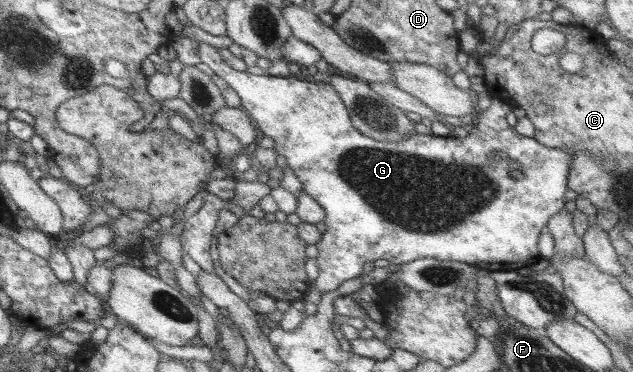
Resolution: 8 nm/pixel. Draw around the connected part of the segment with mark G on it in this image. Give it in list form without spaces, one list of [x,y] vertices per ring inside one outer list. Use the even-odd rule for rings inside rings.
[[[199,42],[200,62],[207,64],[215,76],[223,78],[225,84],[229,88],[233,88],[239,96],[240,109],[243,112],[247,112],[250,116],[253,126],[259,130],[261,138],[271,138],[273,140],[274,152],[283,156],[287,161],[287,167],[289,167],[295,176],[303,184],[303,193],[307,194],[312,200],[318,202],[323,208],[325,226],[327,231],[321,236],[321,240],[316,244],[318,248],[318,256],[316,257],[318,266],[319,277],[313,282],[315,289],[318,292],[333,293],[338,290],[338,287],[345,281],[351,280],[354,277],[359,277],[363,273],[363,266],[365,262],[374,262],[379,258],[387,260],[388,264],[407,264],[408,262],[421,259],[421,258],[433,258],[440,261],[455,261],[459,263],[465,263],[473,265],[475,267],[481,267],[486,264],[493,264],[493,270],[497,270],[497,266],[505,266],[505,264],[511,264],[513,266],[519,266],[519,268],[525,266],[531,266],[534,262],[541,259],[541,254],[537,250],[537,241],[539,241],[539,235],[545,232],[547,222],[555,214],[565,209],[565,192],[567,185],[567,178],[571,170],[572,157],[574,156],[574,150],[572,148],[546,148],[541,146],[537,140],[531,137],[519,136],[469,136],[465,135],[464,138],[454,138],[452,136],[433,136],[421,133],[411,134],[407,136],[406,140],[399,143],[385,143],[372,140],[371,137],[363,135],[357,128],[353,128],[351,124],[351,118],[349,118],[349,112],[343,104],[343,100],[339,98],[339,94],[335,92],[335,88],[330,83],[320,82],[307,82],[303,78],[300,80],[297,76],[293,77],[277,77],[272,75],[261,75],[254,77],[247,71],[239,72],[235,68],[231,68],[227,62],[223,62],[221,54],[219,54],[219,48],[214,47],[205,42]],[[499,152],[507,154],[509,156],[519,156],[517,160],[521,162],[521,170],[519,170],[519,164],[515,168],[509,168],[511,172],[509,174],[503,174],[503,172],[497,172],[497,168],[493,166],[493,160],[501,158]]]

